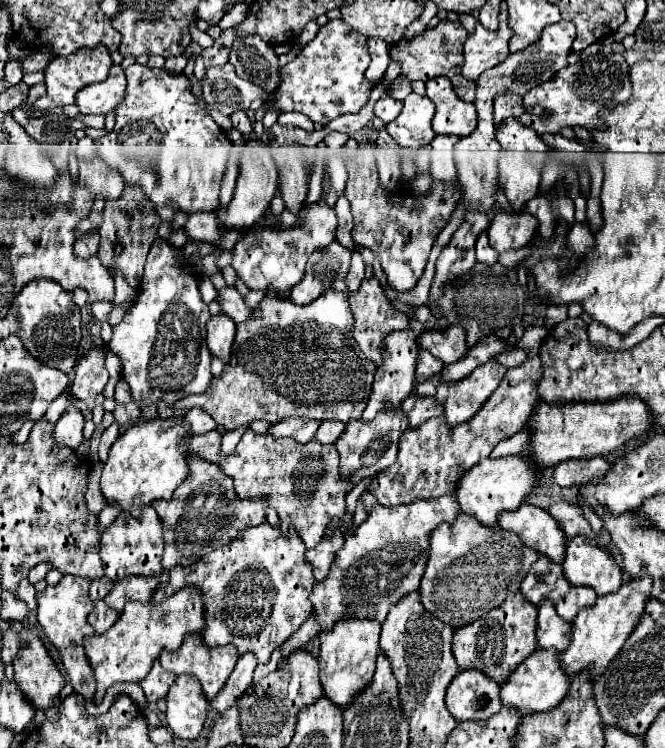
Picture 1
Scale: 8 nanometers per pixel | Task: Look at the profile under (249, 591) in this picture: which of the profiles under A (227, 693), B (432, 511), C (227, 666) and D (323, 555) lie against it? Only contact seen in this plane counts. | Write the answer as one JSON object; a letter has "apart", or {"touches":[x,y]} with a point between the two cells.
{"A":{"touches":[252,654]},"B":{"touches":[309,596]},"C":{"touches":[219,645]},"D":{"touches":[309,563]}}

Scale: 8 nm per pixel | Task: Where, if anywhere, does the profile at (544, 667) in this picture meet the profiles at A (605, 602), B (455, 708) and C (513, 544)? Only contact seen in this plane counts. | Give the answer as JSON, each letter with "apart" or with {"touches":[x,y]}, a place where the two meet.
{"A":{"touches":[560,666]},"B":{"touches":[499,696]},"C":"apart"}

